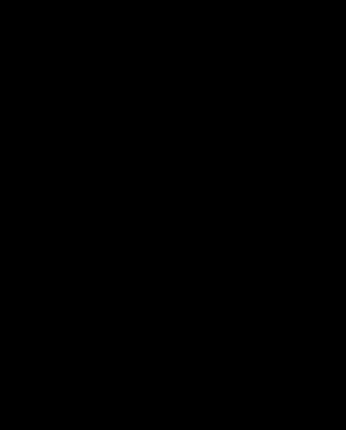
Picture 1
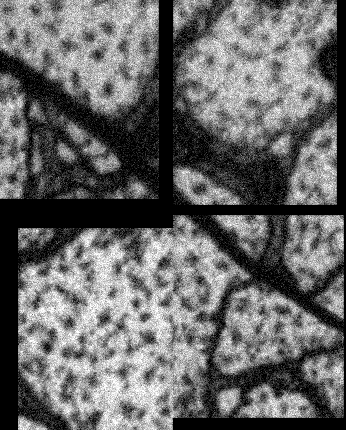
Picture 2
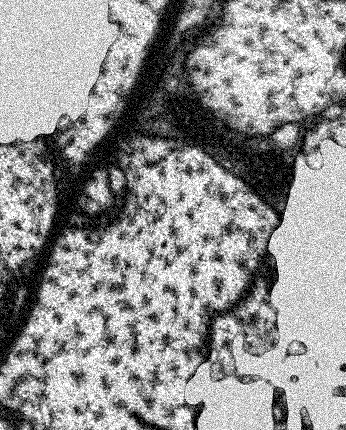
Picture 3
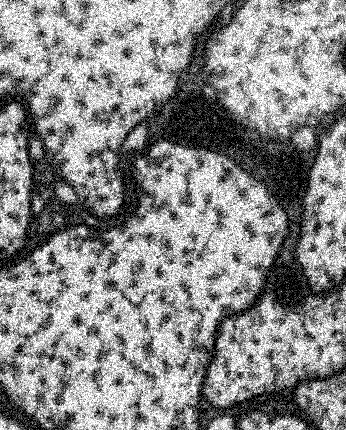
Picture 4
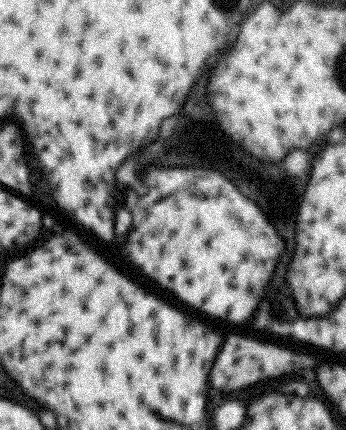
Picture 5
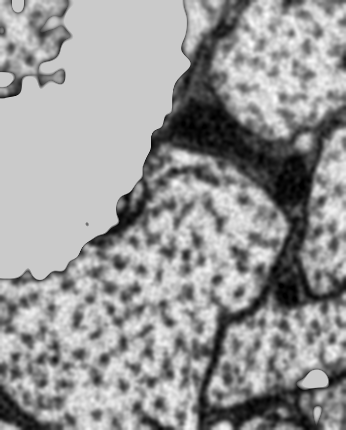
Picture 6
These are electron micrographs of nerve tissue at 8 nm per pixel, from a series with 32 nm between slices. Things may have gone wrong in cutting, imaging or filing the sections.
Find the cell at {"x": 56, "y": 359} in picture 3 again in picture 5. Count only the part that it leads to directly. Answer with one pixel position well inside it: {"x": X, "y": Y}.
{"x": 113, "y": 325}

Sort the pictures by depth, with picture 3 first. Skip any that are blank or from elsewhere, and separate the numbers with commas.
3, 5, 6, 4, 2

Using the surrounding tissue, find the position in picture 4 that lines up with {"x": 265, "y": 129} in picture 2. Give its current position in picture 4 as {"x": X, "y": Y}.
{"x": 289, "y": 119}

